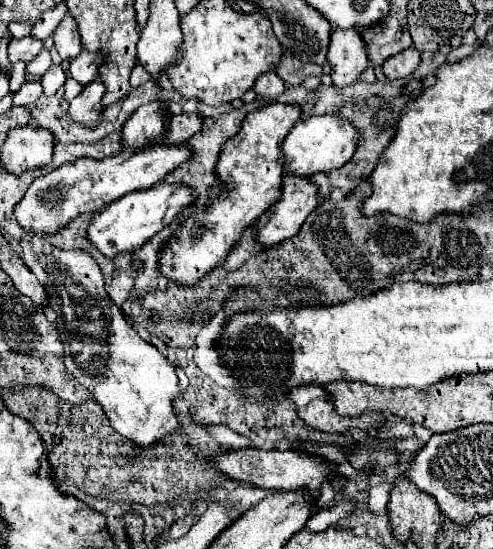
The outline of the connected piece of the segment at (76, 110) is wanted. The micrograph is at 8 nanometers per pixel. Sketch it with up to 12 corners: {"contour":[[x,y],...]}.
{"contour":[[100,78],[70,102],[68,114],[94,128],[106,88]]}

